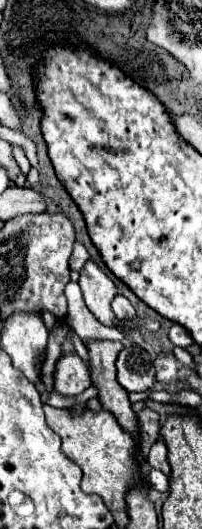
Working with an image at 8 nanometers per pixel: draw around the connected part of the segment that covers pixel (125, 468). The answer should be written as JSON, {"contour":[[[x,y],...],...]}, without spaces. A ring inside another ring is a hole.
{"contour":[[[47,404],[43,406],[43,410],[49,428],[55,430],[63,440],[63,454],[83,470],[83,492],[99,494],[111,512],[125,510],[125,494],[139,474],[135,472],[137,468],[131,456],[135,454],[135,442],[125,430],[121,430],[115,416],[107,410],[83,410],[81,414],[75,414],[69,410],[51,408]]]}

